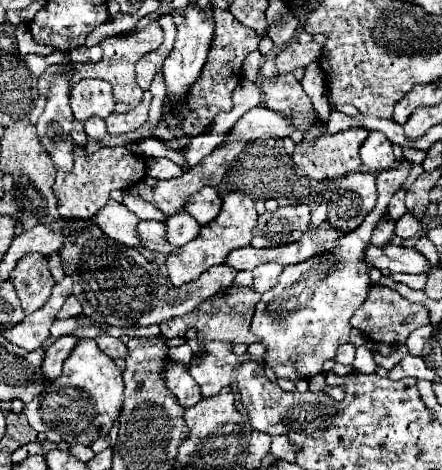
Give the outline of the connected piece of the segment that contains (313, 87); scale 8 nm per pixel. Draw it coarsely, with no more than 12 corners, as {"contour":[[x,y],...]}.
{"contour":[[320,62],[306,66],[302,86],[326,120],[332,108]]}

